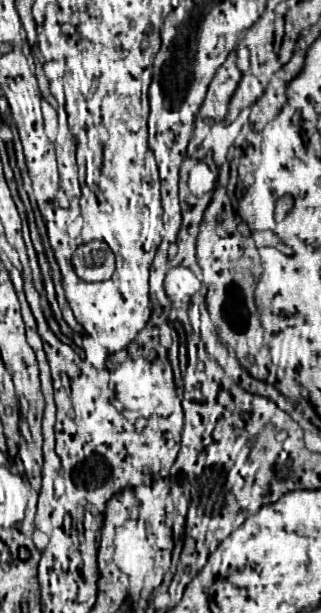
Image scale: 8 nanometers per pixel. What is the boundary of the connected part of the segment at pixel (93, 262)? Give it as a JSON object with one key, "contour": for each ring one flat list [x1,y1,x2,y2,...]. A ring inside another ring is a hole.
{"contour":[[104,241,78,245,72,255,74,273,82,281,106,281,114,273,114,253]]}

